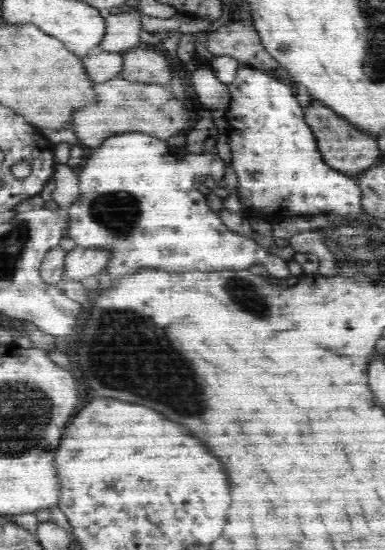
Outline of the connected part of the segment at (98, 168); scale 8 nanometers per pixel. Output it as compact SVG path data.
M121 131L117 135L111 135L107 139L103 139L101 145L97 145L89 157L85 159L85 163L79 170L79 175L77 177L79 184L79 197L68 206L71 221L71 229L68 232L68 236L74 239L76 245L82 245L83 247L110 247L114 249L115 257L114 260L111 260L111 263L103 269L108 273L108 279L113 279L120 275L121 273L131 273L131 271L137 271L141 267L163 267L163 269L171 269L171 271L189 271L189 269L199 269L199 271L211 271L211 269L229 269L229 267L235 267L237 269L243 269L251 267L255 264L263 264L267 267L267 271L273 277L277 279L287 279L291 277L291 271L289 271L289 265L287 261L279 258L279 256L271 256L265 248L262 248L255 242L254 239L246 238L241 236L238 233L229 231L229 229L223 224L219 214L213 212L207 200L205 199L206 195L199 191L197 184L200 182L204 183L213 183L217 181L220 177L224 175L224 163L219 157L219 153L216 148L213 148L213 151L203 151L203 153L193 153L193 151L181 151L179 153L179 147L171 148L167 139L159 139L159 137L153 137L149 133L143 133L143 131Z

